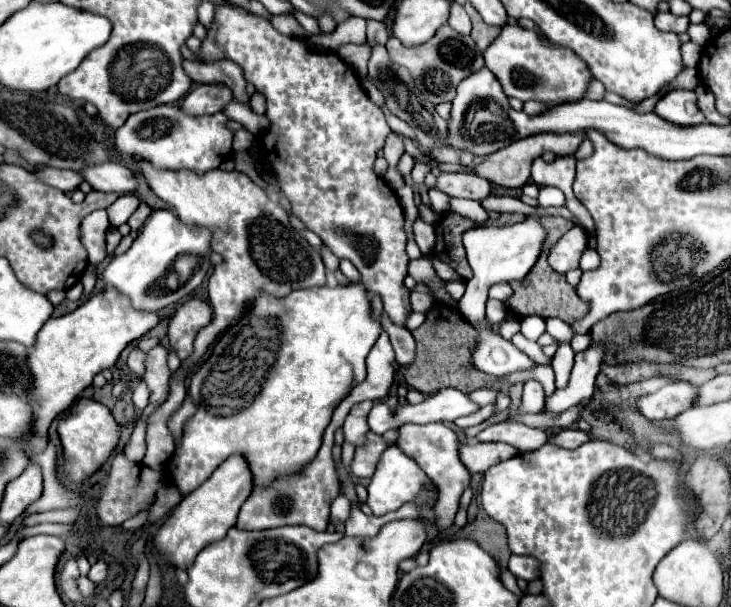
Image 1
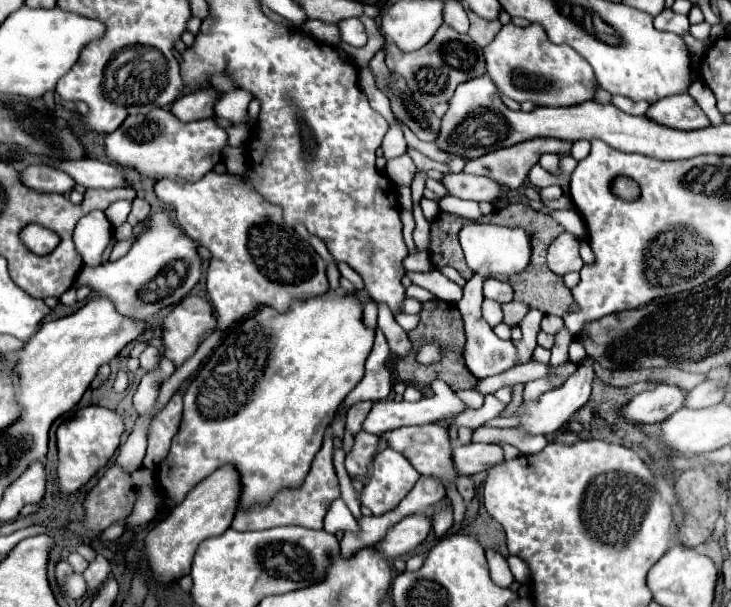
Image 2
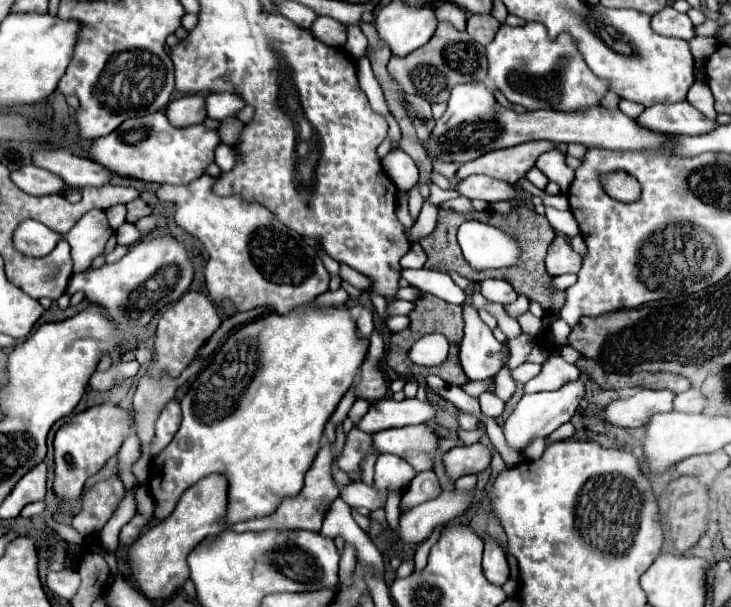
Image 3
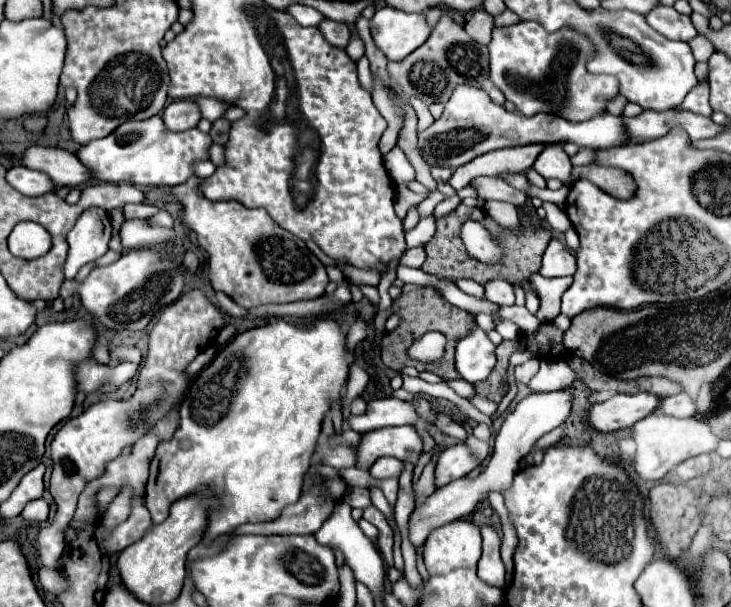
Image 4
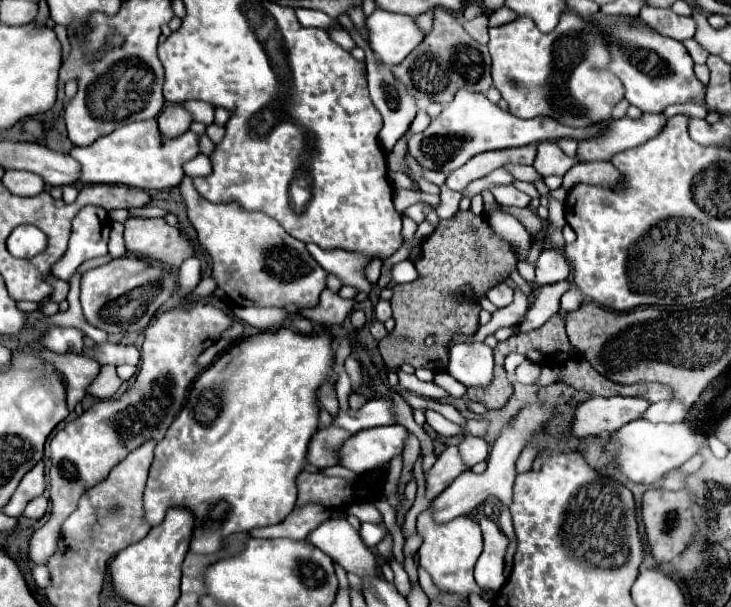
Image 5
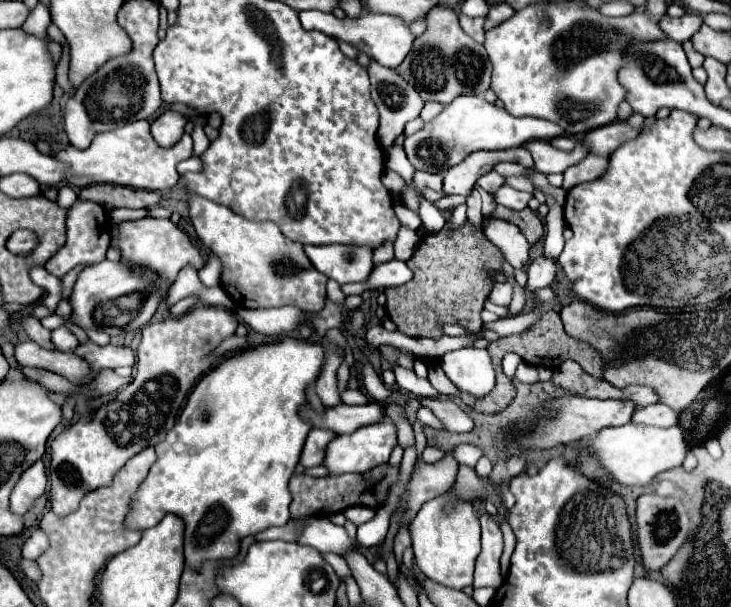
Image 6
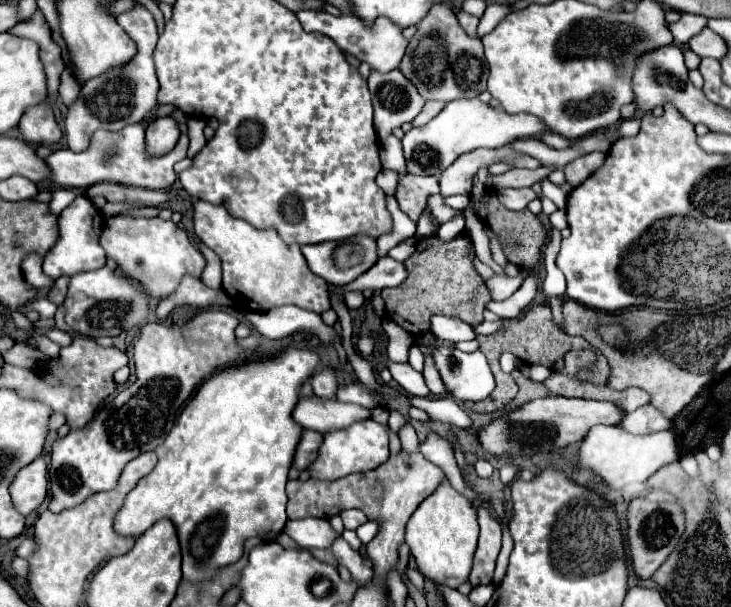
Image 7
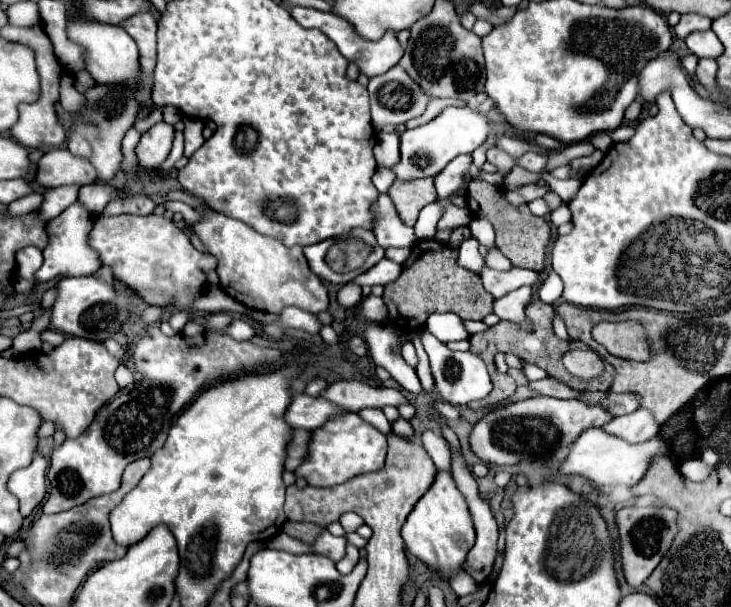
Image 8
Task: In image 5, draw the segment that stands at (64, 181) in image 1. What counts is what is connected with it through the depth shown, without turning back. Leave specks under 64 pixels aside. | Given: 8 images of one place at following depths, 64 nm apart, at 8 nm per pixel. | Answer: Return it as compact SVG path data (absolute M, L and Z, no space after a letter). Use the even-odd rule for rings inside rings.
M6 170L4 184L16 196L38 196L46 188L42 176L26 170Z

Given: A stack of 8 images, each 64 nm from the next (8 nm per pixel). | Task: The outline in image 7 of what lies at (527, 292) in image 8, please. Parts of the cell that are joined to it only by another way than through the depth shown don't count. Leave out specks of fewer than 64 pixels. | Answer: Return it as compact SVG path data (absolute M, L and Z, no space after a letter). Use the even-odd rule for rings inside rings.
M536 266L536 268L530 270L530 276L524 280L524 284L508 300L504 300L504 302L488 302L486 308L490 312L494 312L496 316L500 316L500 318L518 318L518 314L534 300L540 284L542 284L540 266Z

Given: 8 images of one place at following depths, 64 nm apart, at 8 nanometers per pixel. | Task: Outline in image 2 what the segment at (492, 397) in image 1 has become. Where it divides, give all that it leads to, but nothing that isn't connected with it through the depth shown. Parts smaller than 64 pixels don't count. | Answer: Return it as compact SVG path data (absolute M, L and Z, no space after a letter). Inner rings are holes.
M462 390L458 392L458 396L470 406L470 408L480 408L484 404L484 394L476 392L476 390Z

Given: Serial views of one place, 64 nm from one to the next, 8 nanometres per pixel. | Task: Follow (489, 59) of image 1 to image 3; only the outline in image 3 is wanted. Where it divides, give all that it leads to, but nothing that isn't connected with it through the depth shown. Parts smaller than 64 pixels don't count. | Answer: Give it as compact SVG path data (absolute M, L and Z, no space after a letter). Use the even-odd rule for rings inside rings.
M528 22L518 28L502 24L494 40L486 46L486 56L488 78L510 102L520 104L526 110L584 110L600 104L600 98L608 92L608 84L594 76L584 64L584 58L570 36L560 34L558 40L550 40L546 28L538 22Z

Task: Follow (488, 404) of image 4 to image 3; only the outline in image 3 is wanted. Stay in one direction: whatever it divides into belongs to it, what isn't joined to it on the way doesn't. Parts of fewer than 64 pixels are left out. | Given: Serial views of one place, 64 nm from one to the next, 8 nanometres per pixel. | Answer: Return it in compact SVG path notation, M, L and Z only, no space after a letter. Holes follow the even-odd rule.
M486 392L480 396L480 408L482 408L484 416L498 418L504 412L504 402L500 398L496 398L492 392Z

